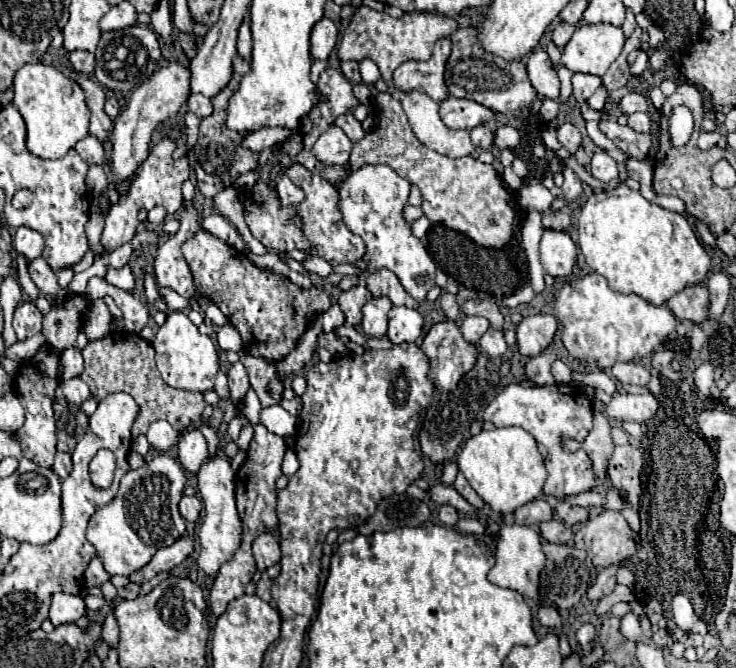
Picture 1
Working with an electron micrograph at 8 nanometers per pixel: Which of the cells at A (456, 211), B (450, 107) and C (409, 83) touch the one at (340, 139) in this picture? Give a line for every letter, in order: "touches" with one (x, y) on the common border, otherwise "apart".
A: touches (350, 152)
B: apart
C: apart

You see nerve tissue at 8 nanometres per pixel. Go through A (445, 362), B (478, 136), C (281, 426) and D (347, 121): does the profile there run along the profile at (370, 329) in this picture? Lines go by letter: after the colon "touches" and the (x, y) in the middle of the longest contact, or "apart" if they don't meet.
A: apart
B: apart
C: apart
D: apart

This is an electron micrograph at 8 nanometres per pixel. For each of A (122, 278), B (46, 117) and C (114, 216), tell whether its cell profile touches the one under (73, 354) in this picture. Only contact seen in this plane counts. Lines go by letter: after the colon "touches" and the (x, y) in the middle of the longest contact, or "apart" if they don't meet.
A: apart
B: apart
C: apart

